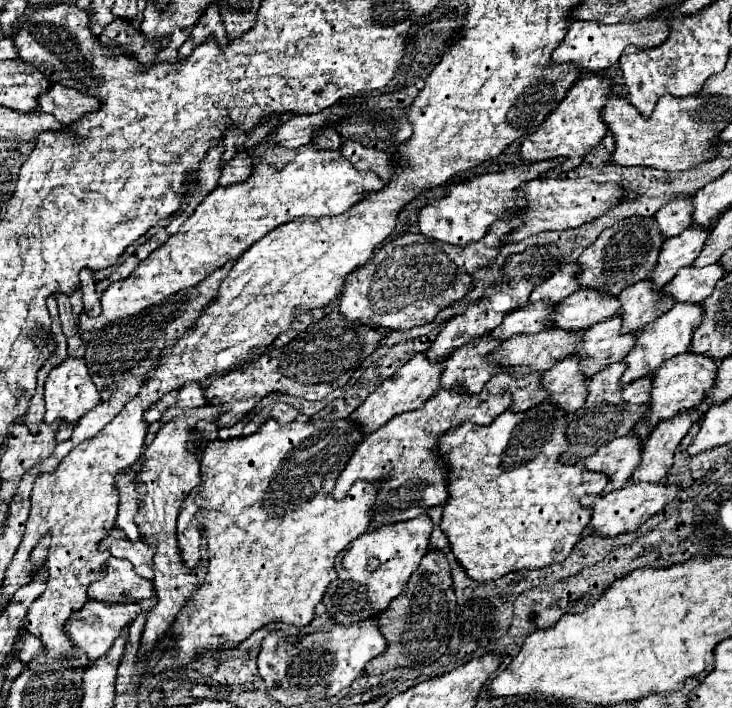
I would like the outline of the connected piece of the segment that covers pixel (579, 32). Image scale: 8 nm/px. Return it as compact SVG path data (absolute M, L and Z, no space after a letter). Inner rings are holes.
M641 20L639 24L629 24L629 22L621 22L621 24L597 24L597 22L569 22L567 28L567 36L563 38L563 42L559 44L559 48L553 54L553 64L575 64L579 70L587 70L587 72L597 72L603 68L613 66L621 52L625 50L625 46L633 44L637 48L653 48L659 46L665 38L667 38L667 30L669 26L663 20Z

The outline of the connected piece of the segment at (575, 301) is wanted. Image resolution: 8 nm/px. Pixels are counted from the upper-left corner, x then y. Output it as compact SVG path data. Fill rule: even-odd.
M581 288L557 304L553 326L563 330L585 330L615 314L619 314L617 296L607 296L597 288Z

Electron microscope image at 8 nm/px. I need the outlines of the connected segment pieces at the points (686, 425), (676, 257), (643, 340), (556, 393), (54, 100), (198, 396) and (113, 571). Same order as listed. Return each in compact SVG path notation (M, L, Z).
M683 410L675 414L675 418L659 422L643 444L643 460L639 464L639 470L633 472L631 480L661 482L673 464L673 454L679 442L689 432L691 424L699 422L701 418L703 414L699 410Z
M691 224L679 236L665 240L661 254L659 254L659 262L657 262L655 270L649 274L655 288L663 288L667 282L671 282L675 278L679 268L693 264L693 260L703 250L707 232L711 232L711 228L703 230L703 228L695 228L695 224Z
M675 302L669 312L665 312L663 316L659 316L651 324L647 324L647 328L643 328L641 334L637 336L635 348L625 356L625 362L629 368L623 372L623 384L629 384L645 374L655 374L655 370L665 360L669 360L681 352L687 352L687 348L691 346L691 332L695 330L695 324L699 324L699 320L703 320L703 306L701 304Z
M571 354L567 360L559 360L553 368L543 372L543 386L549 390L549 398L565 412L575 412L587 398L587 376L579 368L579 356Z
M51 84L51 88L37 100L37 110L55 116L55 120L59 120L61 124L71 124L73 120L79 120L81 116L97 108L99 100L63 84Z
M189 382L181 388L181 394L179 394L179 402L177 406L183 406L183 408L199 408L207 405L207 400L201 392L201 384L197 382Z
M109 558L107 574L89 586L89 598L103 602L135 602L151 596L155 596L153 584L147 578L137 576L131 562L117 558Z

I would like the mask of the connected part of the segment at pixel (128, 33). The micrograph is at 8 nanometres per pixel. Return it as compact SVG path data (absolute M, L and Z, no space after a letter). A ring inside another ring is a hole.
M115 18L103 30L99 40L103 44L115 44L125 48L129 54L137 56L137 60L147 68L155 62L155 52L159 52L159 48L163 48L163 44L167 42L167 40L147 40L147 36L143 36L143 32L139 32L133 26L133 22L125 18Z

